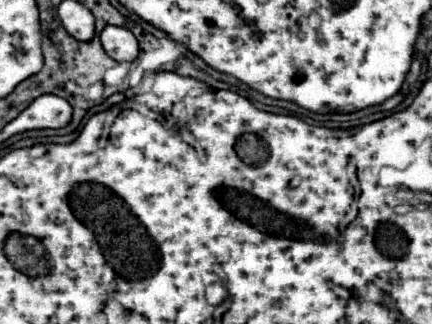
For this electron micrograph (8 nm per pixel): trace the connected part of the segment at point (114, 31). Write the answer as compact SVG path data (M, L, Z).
M106 26L100 32L100 42L102 48L106 50L106 54L118 62L126 60L132 62L138 56L138 40L134 38L134 34L122 26Z

